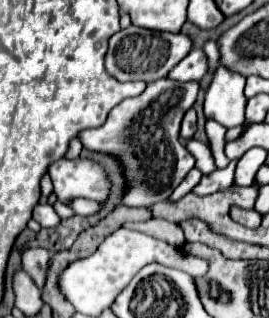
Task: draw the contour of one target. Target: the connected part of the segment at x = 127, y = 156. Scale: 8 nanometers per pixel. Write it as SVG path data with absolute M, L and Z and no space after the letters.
M161 78L151 82L141 96L127 98L117 104L103 126L79 132L85 148L109 152L123 160L129 180L129 190L125 194L127 206L151 206L159 200L167 200L195 166L195 158L179 140L179 124L185 112L195 104L197 90L199 82L175 82Z

